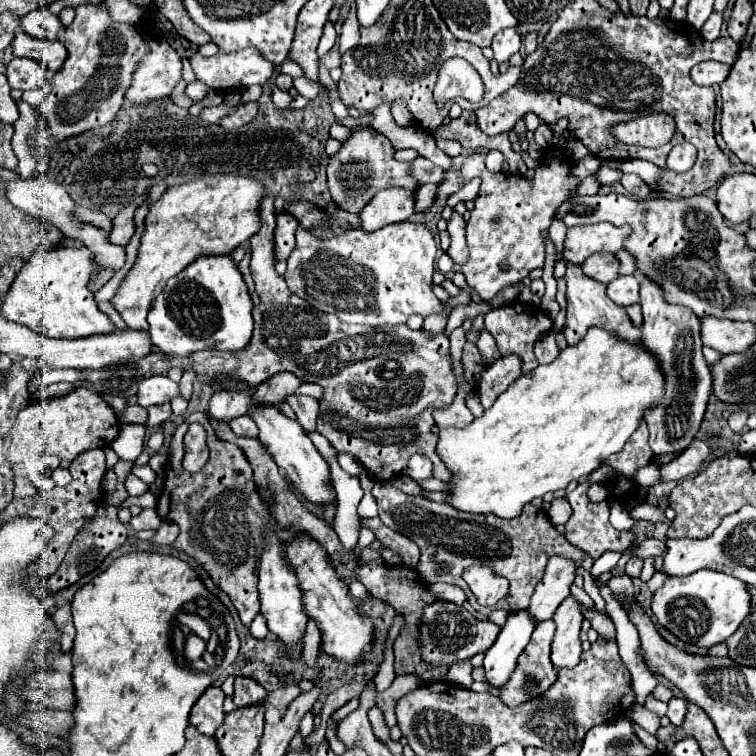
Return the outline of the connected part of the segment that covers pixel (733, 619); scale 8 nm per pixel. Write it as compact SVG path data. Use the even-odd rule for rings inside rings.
M703 569L685 577L667 579L665 585L653 595L651 609L659 623L681 641L709 649L735 633L735 629L751 613L751 593L747 587L749 585L737 577Z

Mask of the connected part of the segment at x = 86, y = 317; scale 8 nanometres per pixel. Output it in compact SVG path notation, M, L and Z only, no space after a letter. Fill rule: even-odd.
M67 239L55 251L47 251L47 249L37 251L15 277L9 293L3 299L1 315L47 337L77 339L77 337L119 331L109 319L109 315L99 311L95 303L95 295L89 291L91 269L93 269L91 255L87 253L87 247L83 247L81 241ZM49 269L67 269L67 299L63 299L63 295L55 291L57 275L49 275Z

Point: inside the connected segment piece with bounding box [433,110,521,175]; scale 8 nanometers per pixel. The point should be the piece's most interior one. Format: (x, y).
(465, 130)

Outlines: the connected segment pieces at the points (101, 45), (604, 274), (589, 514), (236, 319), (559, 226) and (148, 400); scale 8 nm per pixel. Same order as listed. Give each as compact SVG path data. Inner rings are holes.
M97 5L77 7L73 23L65 29L65 45L69 57L59 73L51 77L51 93L37 107L41 115L41 129L35 137L35 147L49 153L55 141L101 127L115 119L131 87L131 79L139 61L149 55L149 45L133 25L115 23L105 9Z
M595 253L587 257L587 261L581 267L583 267L583 273L587 273L589 277L595 277L605 285L609 285L615 277L619 277L619 259L615 255Z
M589 483L579 485L579 491L573 491L567 495L567 501L573 507L573 515L567 521L567 531L565 537L569 543L573 543L575 547L579 547L581 551L589 553L593 559L597 559L599 555L603 555L605 551L625 551L631 543L633 543L633 535L629 531L617 531L611 523L609 523L609 501L601 501L601 503L591 503L587 499L587 487Z
M199 255L179 275L171 277L149 309L153 345L171 357L187 357L201 349L239 351L253 333L253 301L231 255Z
M553 219L551 227L549 227L549 237L551 237L553 245L555 245L555 253L557 253L557 257L565 251L565 235L567 235L567 227L563 225L563 221Z
M153 375L153 377L143 379L139 385L139 391L137 391L141 407L163 405L179 395L181 395L179 385L175 381L171 381L167 375Z

